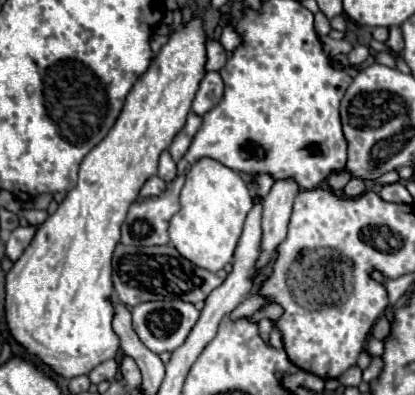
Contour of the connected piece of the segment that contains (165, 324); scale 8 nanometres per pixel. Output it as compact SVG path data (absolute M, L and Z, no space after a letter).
M182 300L142 302L134 308L130 308L130 312L132 312L132 326L134 326L138 338L154 354L174 352L178 346L182 346L182 342L186 342L190 330L194 328L194 322L198 322L198 318L200 318L200 312L196 310L196 306L190 302L182 302Z

